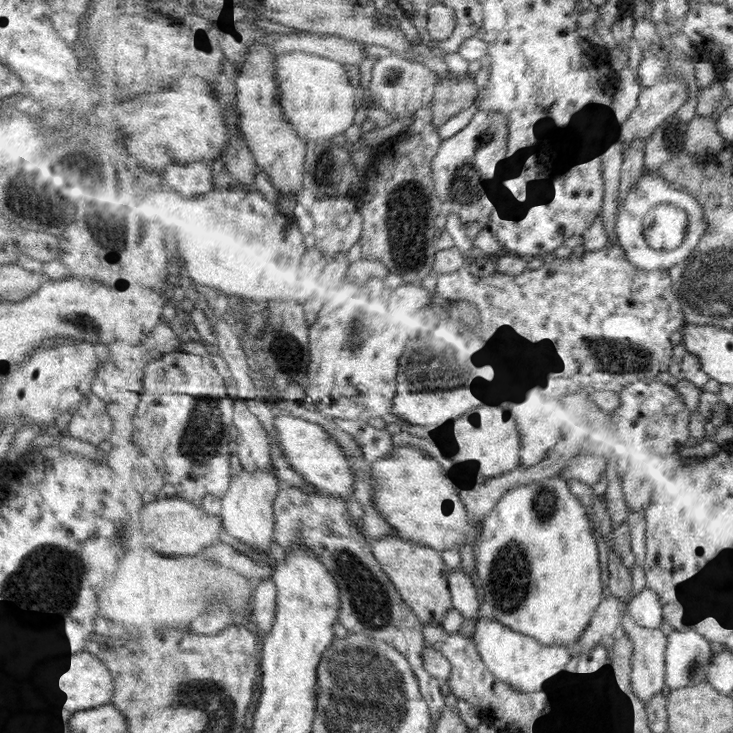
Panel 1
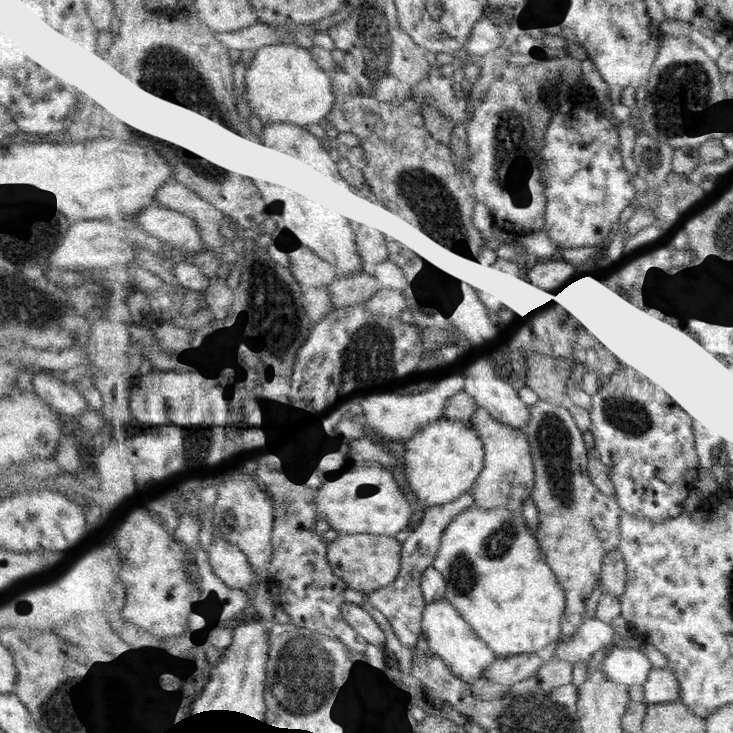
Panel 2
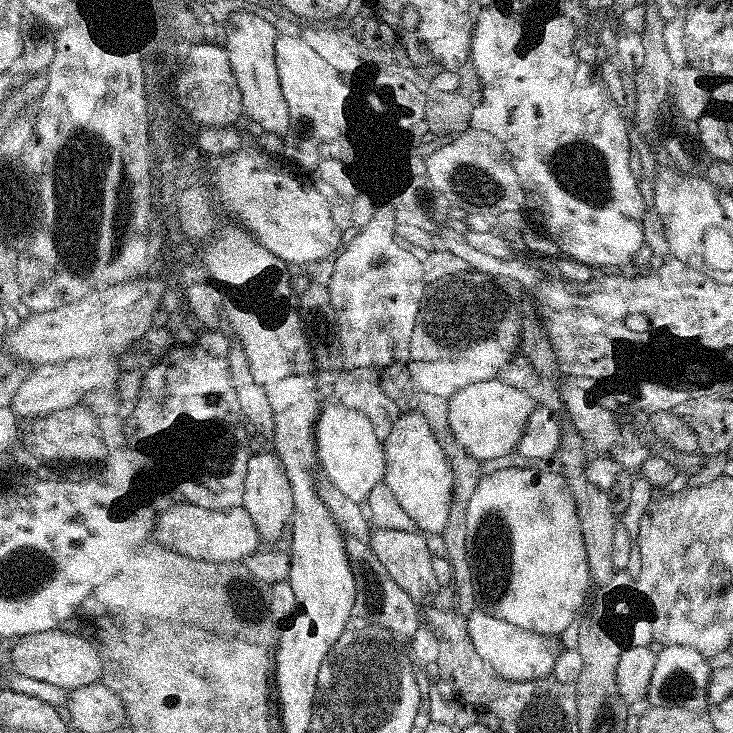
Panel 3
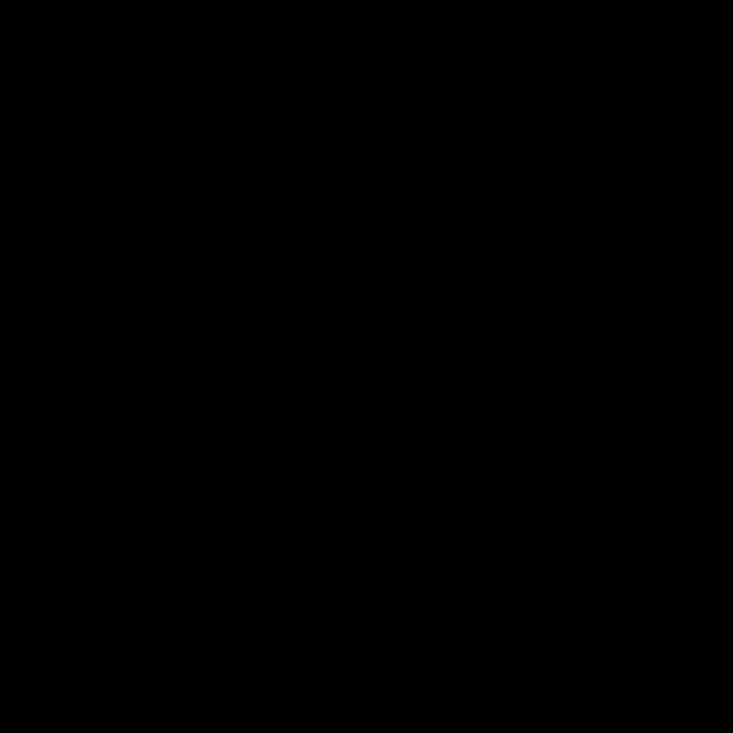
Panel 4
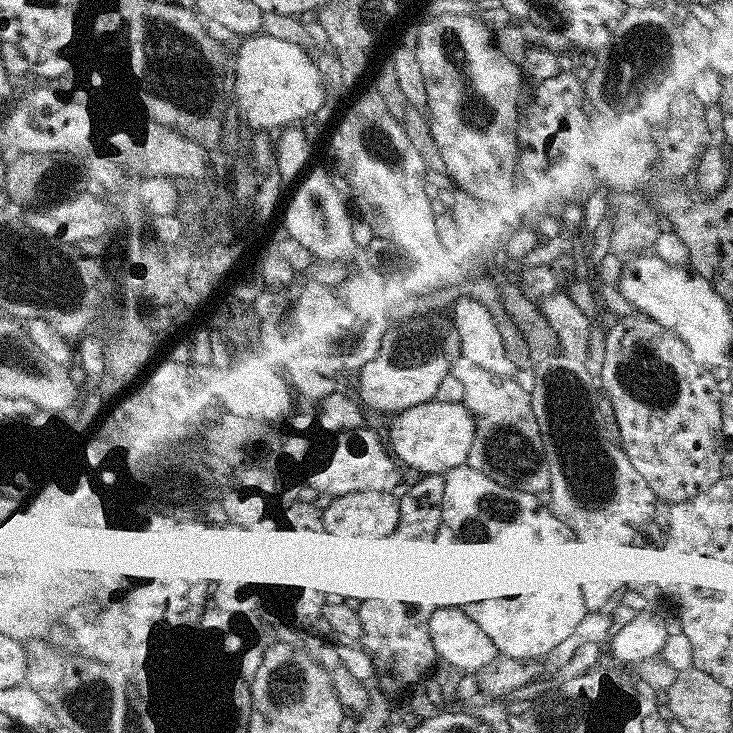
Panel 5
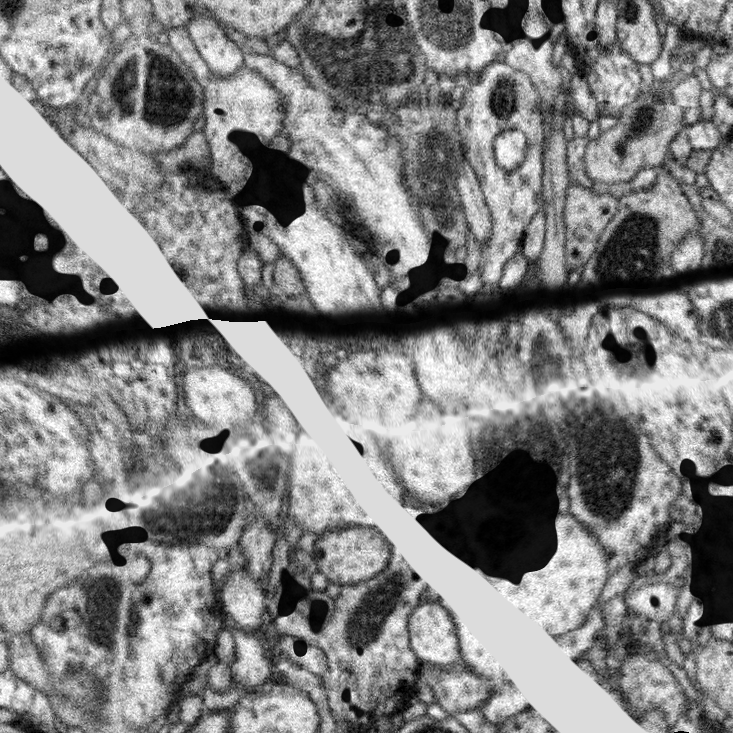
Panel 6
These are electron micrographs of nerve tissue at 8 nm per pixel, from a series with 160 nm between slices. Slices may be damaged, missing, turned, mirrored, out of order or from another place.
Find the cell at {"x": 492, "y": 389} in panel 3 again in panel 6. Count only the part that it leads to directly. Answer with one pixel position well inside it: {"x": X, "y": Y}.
{"x": 432, "y": 464}

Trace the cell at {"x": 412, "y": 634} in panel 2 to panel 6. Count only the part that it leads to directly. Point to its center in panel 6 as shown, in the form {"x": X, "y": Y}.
{"x": 371, "y": 667}

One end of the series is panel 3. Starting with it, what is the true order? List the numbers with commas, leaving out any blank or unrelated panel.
3, 1, 2, 5, 6

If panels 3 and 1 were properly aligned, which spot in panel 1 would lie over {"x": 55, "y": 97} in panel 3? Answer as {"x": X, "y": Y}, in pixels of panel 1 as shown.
{"x": 34, "y": 117}

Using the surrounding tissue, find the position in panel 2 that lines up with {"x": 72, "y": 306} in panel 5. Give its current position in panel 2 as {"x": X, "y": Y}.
{"x": 59, "y": 336}

